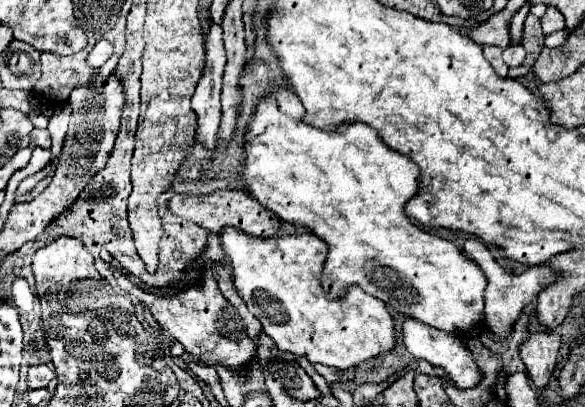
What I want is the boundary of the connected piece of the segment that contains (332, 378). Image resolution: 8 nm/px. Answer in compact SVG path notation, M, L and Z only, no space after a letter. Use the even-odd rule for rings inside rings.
M315 364L315 370L317 370L329 384L337 384L337 382L349 382L349 380L353 380L353 370L349 370L349 372L335 372L335 368L321 366L321 364Z

